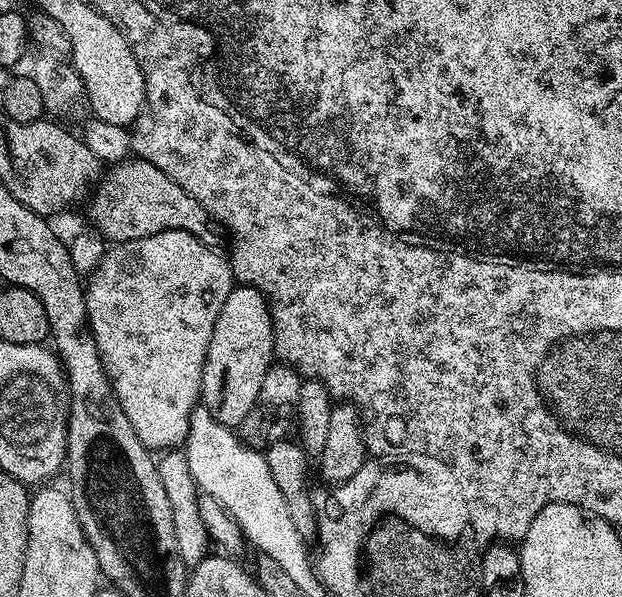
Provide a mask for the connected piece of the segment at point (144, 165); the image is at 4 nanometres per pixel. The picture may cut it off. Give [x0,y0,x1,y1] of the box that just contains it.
[90,157,224,249]

